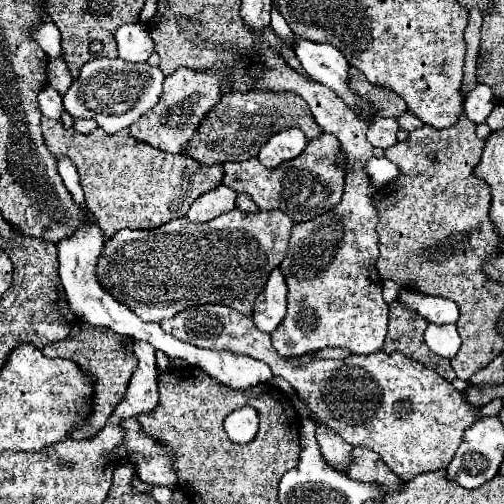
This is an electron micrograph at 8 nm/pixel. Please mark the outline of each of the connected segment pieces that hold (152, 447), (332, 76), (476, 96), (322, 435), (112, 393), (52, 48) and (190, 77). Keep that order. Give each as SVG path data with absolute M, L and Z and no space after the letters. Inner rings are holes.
M137 420L123 422L127 440L123 446L117 448L117 458L129 458L129 462L137 462L137 474L141 474L141 480L153 486L177 486L175 470L171 468L173 454L165 450L165 446L157 446L141 428Z
M295 40L293 50L309 78L333 88L345 104L359 104L357 98L353 98L353 90L349 90L347 86L349 66L345 62L345 56L335 46Z
M479 84L473 88L473 92L465 98L465 114L469 116L471 122L475 124L481 124L487 120L487 116L491 114L491 110L495 108L495 96L491 92L489 86L485 84Z
M323 422L317 424L317 444L321 446L323 458L337 470L345 470L349 466L349 454L351 454L351 444L347 444L339 434L333 434Z
M81 322L81 324L73 326L73 334L69 334L69 338L65 338L61 342L47 344L43 348L43 354L49 356L49 358L67 358L67 360L75 362L85 374L89 374L89 378L93 382L93 402L91 402L93 410L91 410L91 416L85 422L85 426L73 428L69 432L69 438L87 440L87 438L93 438L99 430L103 430L107 418L111 416L115 406L121 402L133 370L137 368L137 358L133 354L133 342L135 342L133 338L113 334L113 330L105 330L105 328L89 326L87 322Z
M43 22L37 25L33 29L32 37L49 58L59 58L61 56L61 34L52 22Z
M179 68L171 76L163 80L163 94L161 100L153 110L149 110L143 118L133 122L131 136L137 142L149 144L163 152L181 152L183 146L195 136L197 126L201 120L221 102L221 96L231 92L229 86L229 72L225 68L219 70L191 70L191 68Z

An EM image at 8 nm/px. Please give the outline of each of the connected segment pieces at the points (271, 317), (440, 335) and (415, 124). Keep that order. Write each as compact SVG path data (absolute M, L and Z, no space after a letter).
M275 268L275 270L271 272L269 280L267 280L265 290L263 290L263 292L257 296L257 300L255 300L253 320L255 320L255 326L257 326L259 330L267 330L267 332L271 334L271 332L283 322L285 314L287 314L287 284L285 284L285 278L283 278L281 270Z
M429 324L425 330L425 342L427 346L445 358L453 358L461 346L461 338L457 334L457 328L451 324L445 326L437 326L437 324Z
M405 112L403 116L399 116L397 122L399 122L399 128L401 128L401 130L407 130L407 132L417 130L417 128L423 126L423 122L421 122L415 114L411 114L411 112Z

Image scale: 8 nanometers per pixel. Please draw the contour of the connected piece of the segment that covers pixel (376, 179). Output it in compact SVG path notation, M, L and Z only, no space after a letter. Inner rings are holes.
M369 158L363 164L363 170L369 176L371 186L375 186L375 188L381 188L381 186L389 184L393 178L397 178L397 168L387 158Z

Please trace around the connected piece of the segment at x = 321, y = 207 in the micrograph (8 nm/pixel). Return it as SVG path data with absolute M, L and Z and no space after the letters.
M321 134L307 144L301 156L271 170L261 166L257 158L225 164L223 184L235 192L249 194L259 210L281 210L289 214L293 222L305 222L309 218L315 218L317 214L331 210L341 200L345 178L337 174L337 150L341 150L339 140L333 138L333 134Z

